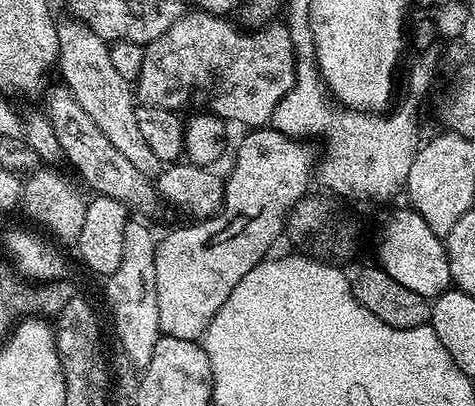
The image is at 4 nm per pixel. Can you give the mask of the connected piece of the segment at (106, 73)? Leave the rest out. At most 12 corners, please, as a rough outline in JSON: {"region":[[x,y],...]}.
{"region":[[74,18],[57,24],[57,72],[137,170],[161,162],[137,127],[132,85],[108,41]]}

